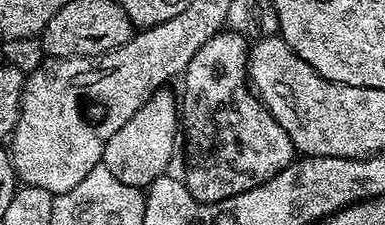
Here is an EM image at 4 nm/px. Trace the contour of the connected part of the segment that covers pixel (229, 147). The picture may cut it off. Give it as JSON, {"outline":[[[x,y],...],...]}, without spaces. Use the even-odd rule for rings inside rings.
{"outline":[[[223,29],[217,31],[208,41],[204,41],[204,45],[200,45],[200,49],[196,49],[196,57],[192,57],[192,61],[188,61],[184,72],[184,80],[186,79],[186,92],[180,95],[180,131],[186,135],[186,147],[190,152],[186,155],[186,175],[184,174],[184,182],[186,191],[192,193],[192,197],[196,197],[196,201],[201,203],[219,203],[225,199],[236,197],[240,193],[248,193],[252,189],[256,189],[260,185],[264,185],[264,181],[268,181],[272,177],[276,177],[276,173],[280,173],[289,163],[295,162],[296,152],[294,142],[288,137],[288,133],[282,128],[272,117],[272,113],[262,106],[262,100],[252,90],[251,84],[248,82],[248,42],[242,35],[237,35],[231,29]]]}

